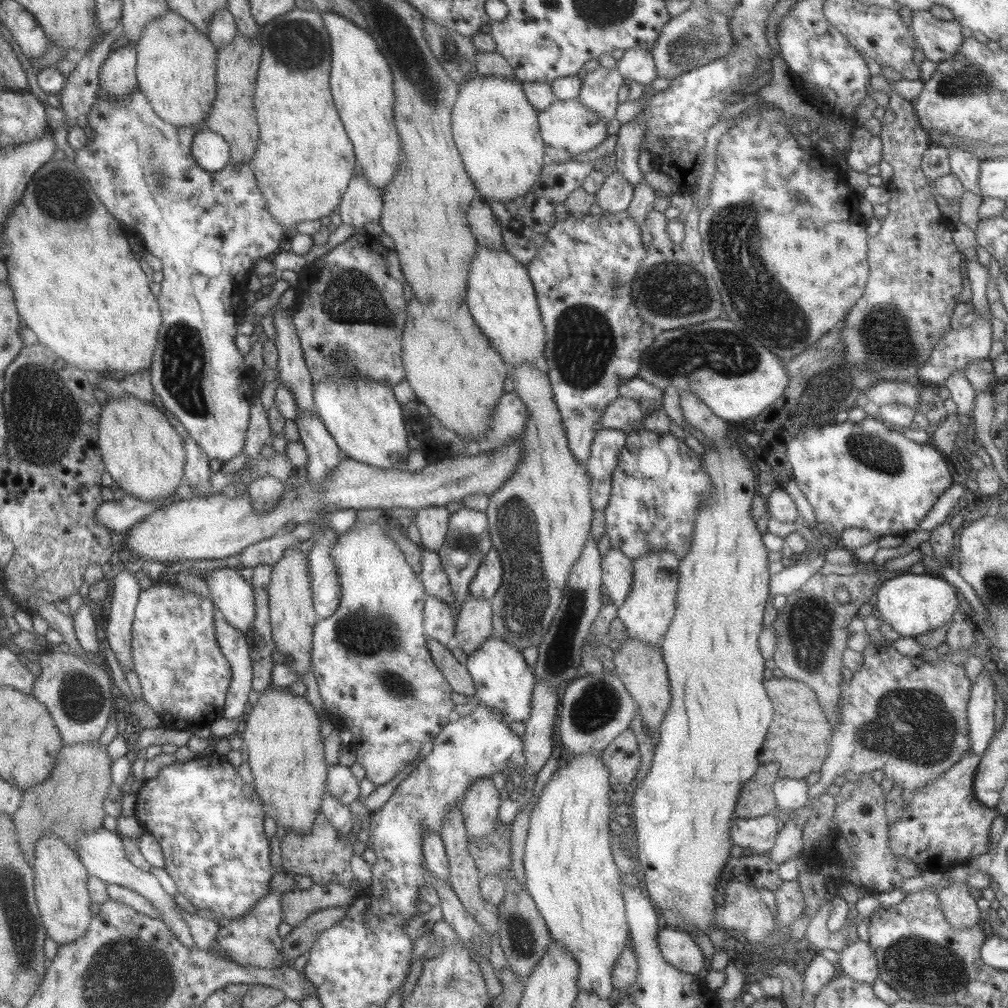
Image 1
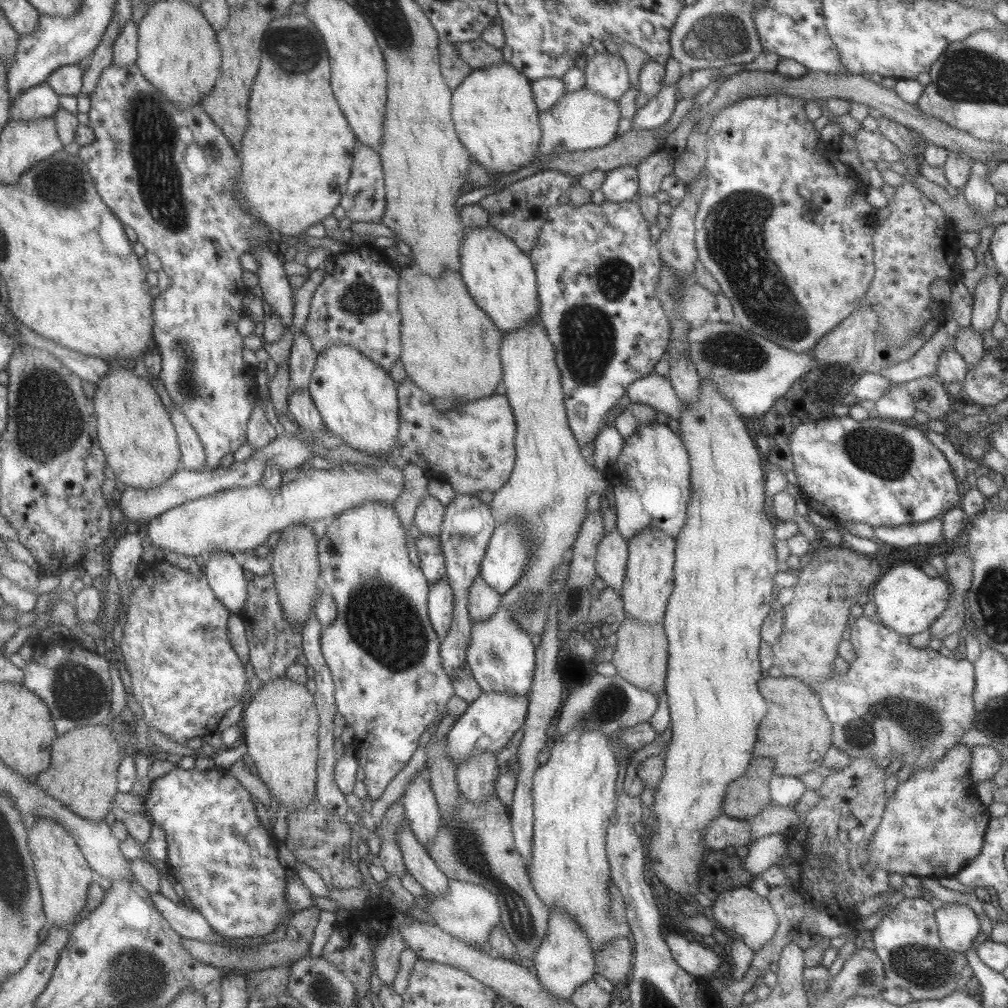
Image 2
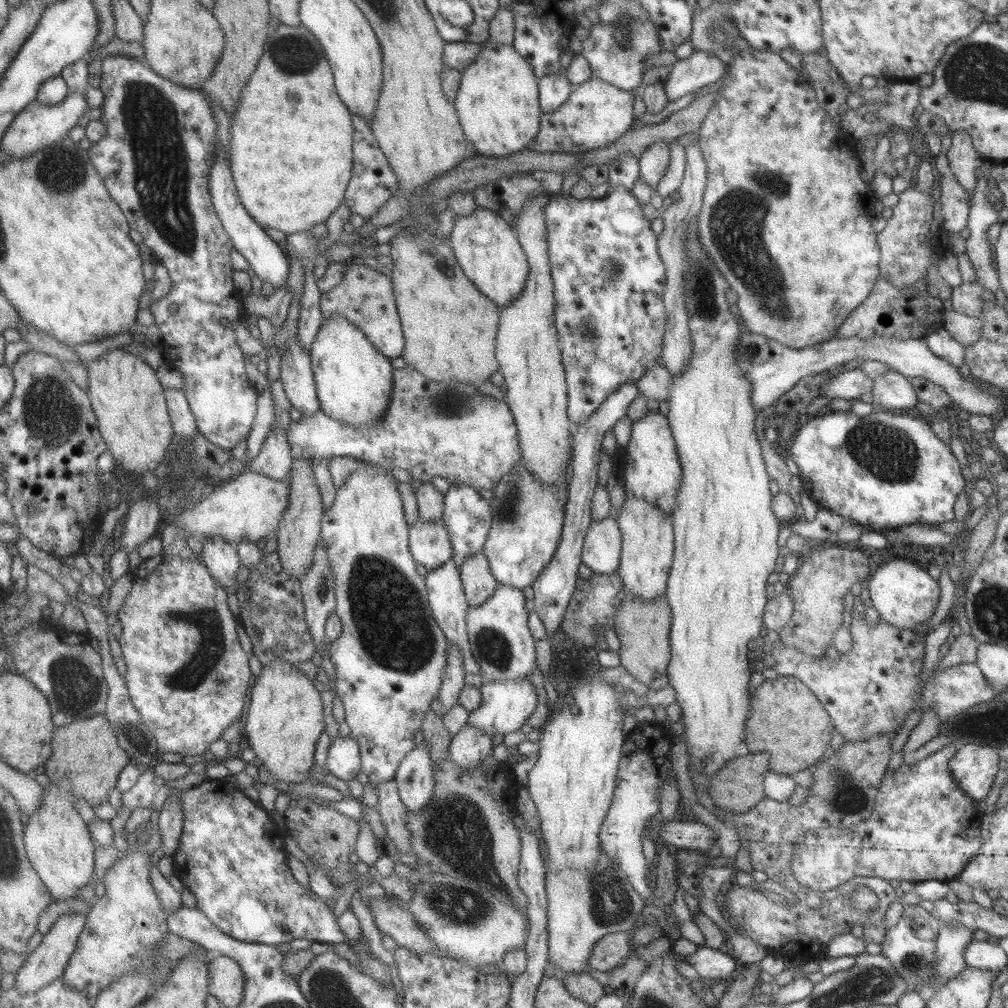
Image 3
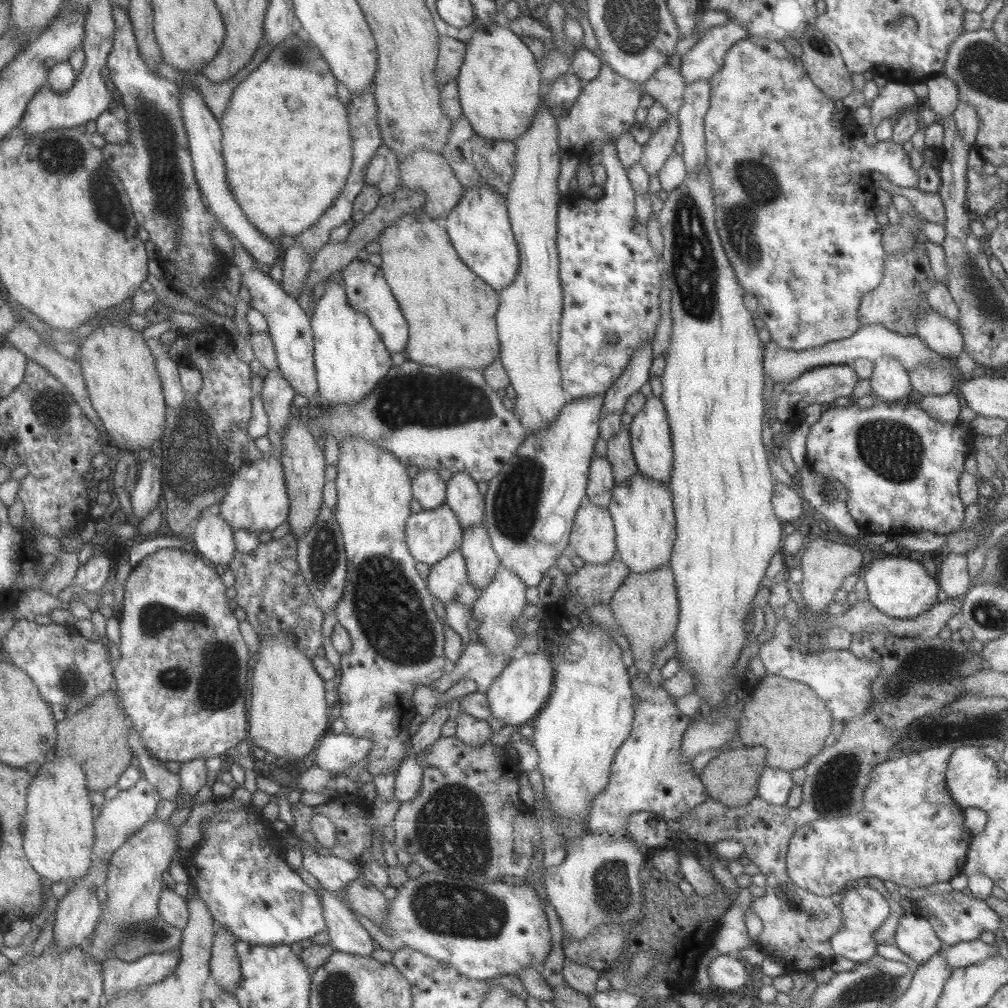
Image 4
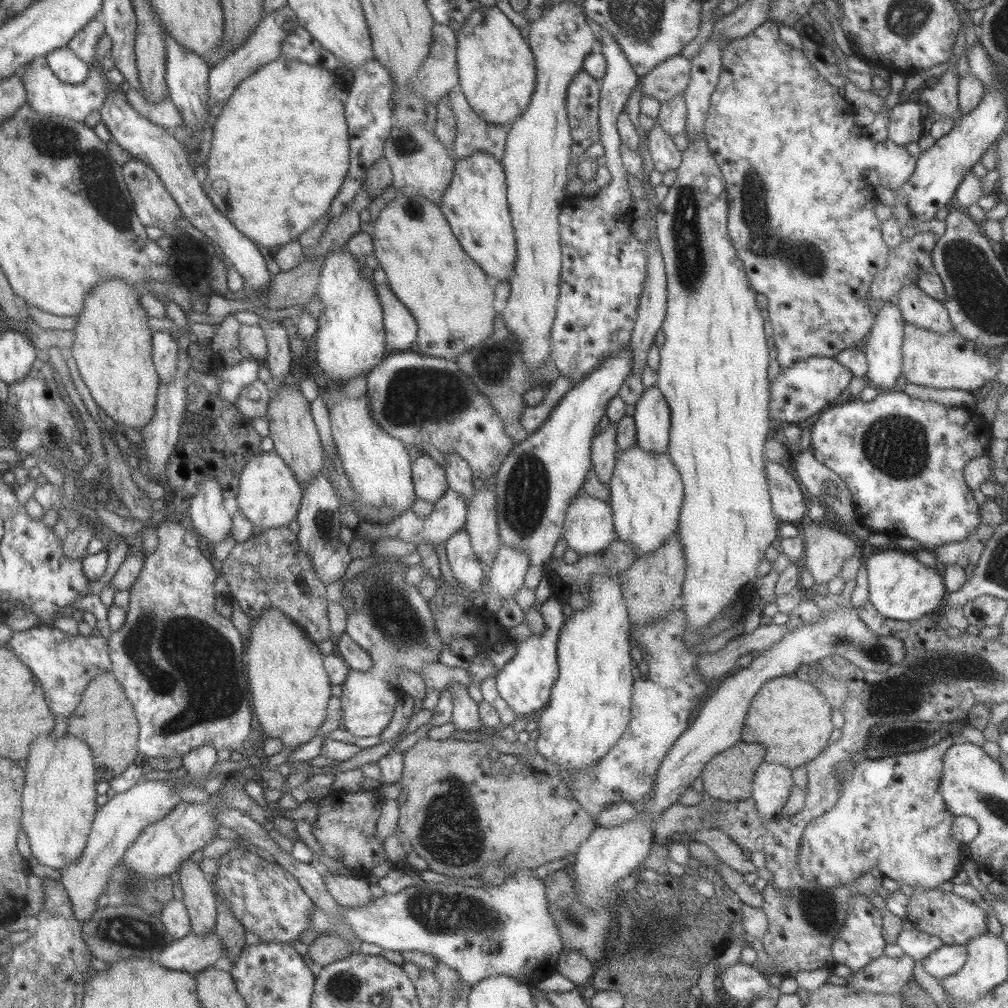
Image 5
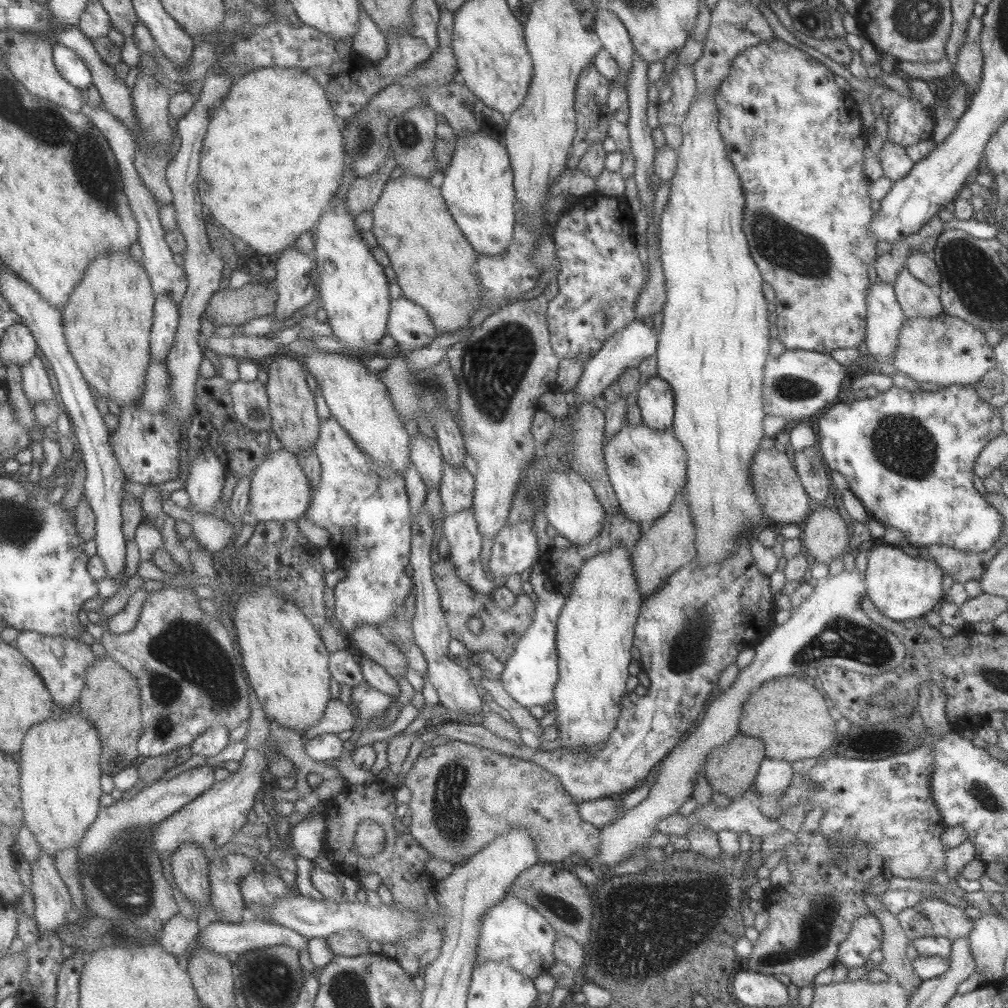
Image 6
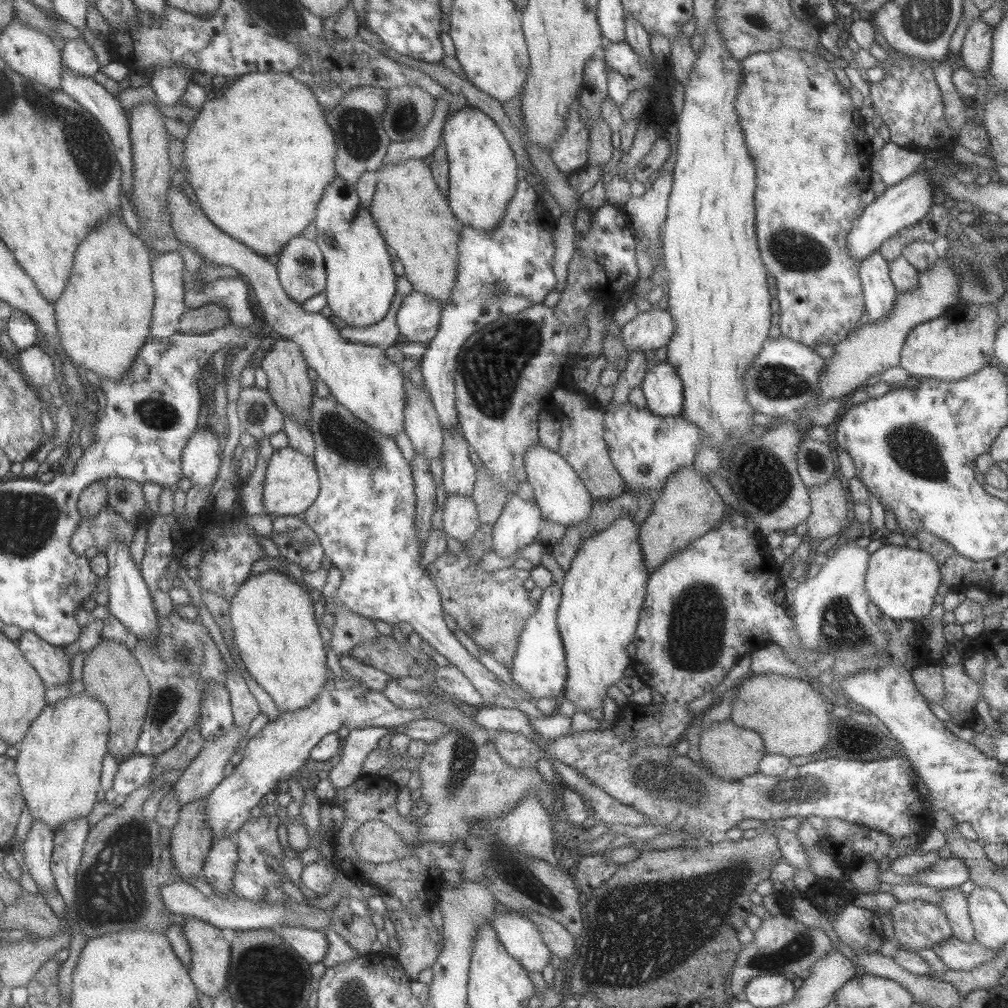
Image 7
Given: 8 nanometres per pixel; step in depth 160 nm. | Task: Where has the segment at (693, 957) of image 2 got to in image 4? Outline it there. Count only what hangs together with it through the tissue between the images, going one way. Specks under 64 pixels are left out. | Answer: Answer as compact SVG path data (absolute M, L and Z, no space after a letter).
M719 954L706 966L710 984L732 991L743 988L747 982L747 973L741 962L732 954Z

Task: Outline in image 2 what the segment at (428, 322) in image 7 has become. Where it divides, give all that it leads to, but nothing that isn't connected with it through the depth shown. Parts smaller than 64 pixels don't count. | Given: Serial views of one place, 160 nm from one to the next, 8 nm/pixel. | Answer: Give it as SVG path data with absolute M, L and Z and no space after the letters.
M361 243L347 251L331 254L321 264L324 270L323 279L315 289L310 300L307 319L300 328L312 344L313 350L321 354L330 344L348 344L358 350L373 364L385 372L397 362L401 352L400 314L398 309L399 273L392 265L391 253L377 248L373 243Z

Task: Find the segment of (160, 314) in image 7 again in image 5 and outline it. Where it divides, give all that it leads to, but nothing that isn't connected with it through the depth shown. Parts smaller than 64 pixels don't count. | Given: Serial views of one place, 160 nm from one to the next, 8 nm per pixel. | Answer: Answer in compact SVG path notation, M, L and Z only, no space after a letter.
M152 332L152 363L161 383L171 383L177 370L177 343L169 333Z

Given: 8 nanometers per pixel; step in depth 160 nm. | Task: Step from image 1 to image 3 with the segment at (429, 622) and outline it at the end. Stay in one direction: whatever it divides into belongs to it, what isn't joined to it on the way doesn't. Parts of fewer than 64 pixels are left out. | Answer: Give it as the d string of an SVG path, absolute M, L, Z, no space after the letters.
M449 559L439 566L439 568L427 571L424 576L424 583L427 591L428 605L430 606L436 625L442 630L449 644L456 644L463 652L464 657L466 657L466 662L463 664L463 674L471 673L481 676L475 659L468 652L469 643L466 633L466 612L469 606L462 589L459 568L456 568L454 562Z

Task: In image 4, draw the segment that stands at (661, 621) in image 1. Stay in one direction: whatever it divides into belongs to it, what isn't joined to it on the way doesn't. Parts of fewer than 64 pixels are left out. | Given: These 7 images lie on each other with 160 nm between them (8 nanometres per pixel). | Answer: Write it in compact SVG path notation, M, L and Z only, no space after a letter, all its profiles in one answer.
M635 472L629 480L615 485L611 489L611 494L612 497L607 509L615 532L615 557L627 567L630 573L637 573L638 575L644 572L651 572L668 564L676 538L672 494L668 483L653 482L648 478L644 478L642 474Z

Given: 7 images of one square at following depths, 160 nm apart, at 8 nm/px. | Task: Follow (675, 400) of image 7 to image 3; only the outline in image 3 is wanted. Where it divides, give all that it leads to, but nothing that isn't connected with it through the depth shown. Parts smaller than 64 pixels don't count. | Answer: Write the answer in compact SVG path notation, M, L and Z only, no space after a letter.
M647 412L645 417L632 422L630 440L621 452L628 456L627 464L623 468L623 486L625 492L629 492L628 496L644 500L662 510L665 516L671 517L676 507L682 473L667 418L659 412Z

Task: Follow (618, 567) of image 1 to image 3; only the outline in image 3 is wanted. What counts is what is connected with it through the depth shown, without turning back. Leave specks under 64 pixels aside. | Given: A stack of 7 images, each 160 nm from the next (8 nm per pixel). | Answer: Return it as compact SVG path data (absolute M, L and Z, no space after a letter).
M613 516L591 522L583 538L581 562L593 573L612 574L619 564L621 543Z

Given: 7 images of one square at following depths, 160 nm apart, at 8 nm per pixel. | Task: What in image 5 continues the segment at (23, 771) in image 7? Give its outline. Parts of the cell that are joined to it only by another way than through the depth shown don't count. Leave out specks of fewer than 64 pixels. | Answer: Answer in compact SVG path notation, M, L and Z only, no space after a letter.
M52 733L47 738L38 738L30 744L24 769L24 785L21 793L22 815L20 823L28 838L31 859L39 865L61 871L63 867L73 865L82 855L87 844L88 834L94 819L96 782L93 776L93 759L89 747L71 734L55 738Z

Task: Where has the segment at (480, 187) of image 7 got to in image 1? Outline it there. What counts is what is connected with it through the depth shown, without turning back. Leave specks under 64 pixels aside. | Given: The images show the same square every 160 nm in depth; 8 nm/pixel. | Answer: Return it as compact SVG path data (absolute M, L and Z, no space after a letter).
M484 246L476 247L464 302L467 302L474 323L489 341L488 345L509 368L522 362L541 362L546 336L535 291L526 267L519 264L504 248L491 250Z

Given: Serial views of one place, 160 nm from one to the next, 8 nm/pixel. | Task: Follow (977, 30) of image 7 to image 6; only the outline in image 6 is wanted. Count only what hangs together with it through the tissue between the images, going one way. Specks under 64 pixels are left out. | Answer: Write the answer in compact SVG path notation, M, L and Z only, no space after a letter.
M965 42L965 45L963 45L957 54L954 73L956 74L957 80L964 84L969 96L978 89L982 66L983 57L981 57L979 42Z

